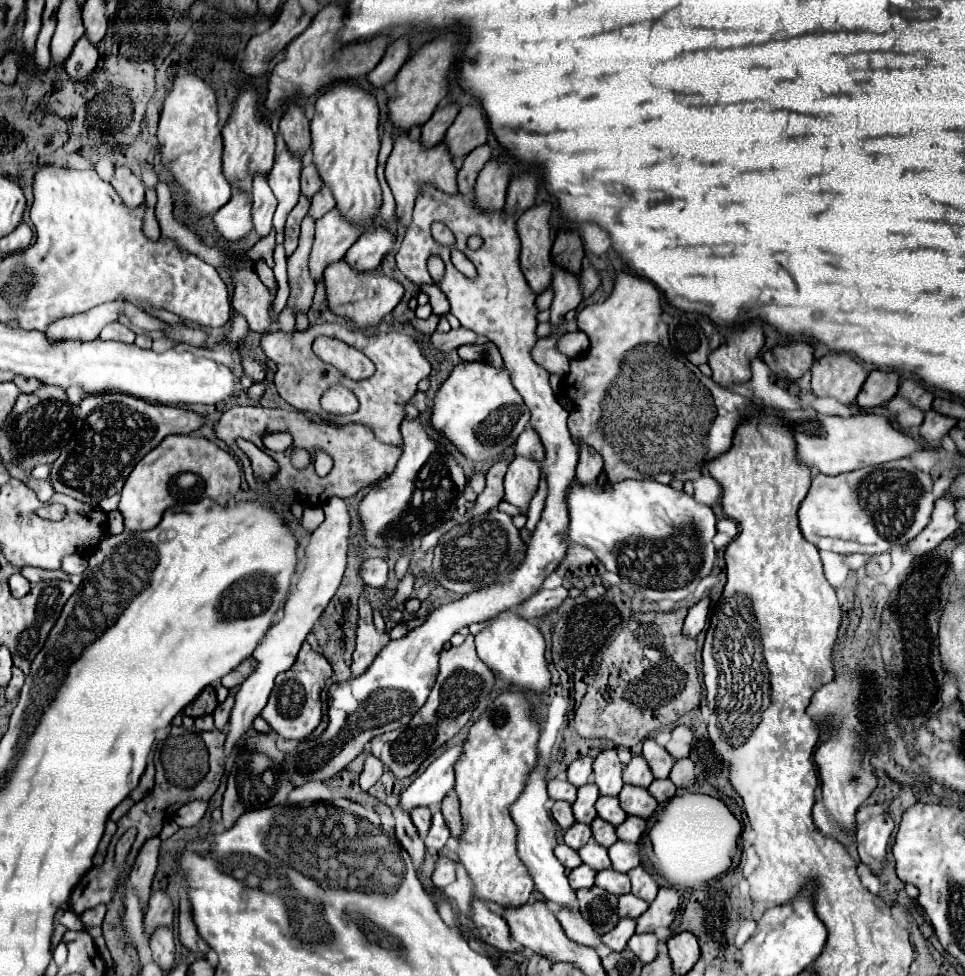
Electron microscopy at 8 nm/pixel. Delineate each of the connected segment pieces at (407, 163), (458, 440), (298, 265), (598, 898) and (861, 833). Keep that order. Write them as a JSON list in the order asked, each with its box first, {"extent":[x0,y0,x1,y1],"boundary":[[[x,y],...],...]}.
[{"extent":[386,132,458,226],"boundary":[[[406,132],[398,134],[394,138],[394,148],[392,154],[386,162],[386,180],[392,188],[392,194],[396,198],[396,214],[400,216],[400,222],[404,226],[410,224],[412,220],[412,208],[414,208],[414,200],[420,192],[420,184],[434,184],[436,188],[448,192],[448,194],[456,194],[458,186],[456,186],[456,166],[452,162],[452,154],[448,150],[448,146],[444,142],[432,146],[432,148],[424,148],[424,144],[420,140],[412,140]]]},{"extent":[430,362,542,462],"boundary":[[[460,362],[436,392],[430,418],[430,424],[442,432],[468,460],[496,460],[506,446],[516,442],[518,456],[530,456],[542,462],[542,440],[536,430],[528,426],[528,422],[530,410],[526,408],[518,390],[512,386],[510,372],[504,366],[494,368],[488,362]]]},{"extent":[288,216,316,312],"boundary":[[[306,216],[302,220],[300,244],[298,244],[296,252],[288,258],[288,282],[290,282],[288,304],[294,306],[296,312],[310,308],[312,296],[316,290],[316,286],[312,282],[310,268],[308,268],[310,250],[314,244],[314,224],[316,224],[316,220],[312,216]]]},{"extent":[576,888,620,934],"boundary":[[[582,888],[576,892],[578,902],[580,902],[580,912],[586,920],[592,922],[592,926],[600,932],[606,934],[610,932],[620,916],[618,916],[618,898],[604,888]]]},{"extent":[856,814,894,876],"boundary":[[[882,814],[864,822],[856,832],[860,862],[866,864],[870,872],[876,876],[882,874],[886,866],[886,850],[888,850],[892,830],[894,830],[892,818]]]}]

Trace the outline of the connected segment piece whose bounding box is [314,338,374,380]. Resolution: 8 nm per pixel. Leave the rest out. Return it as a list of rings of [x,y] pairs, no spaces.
[[[316,338],[314,340],[314,352],[324,362],[336,366],[344,376],[352,380],[362,380],[372,376],[374,364],[370,358],[366,358],[356,348],[344,344],[342,340],[330,340],[330,338]]]

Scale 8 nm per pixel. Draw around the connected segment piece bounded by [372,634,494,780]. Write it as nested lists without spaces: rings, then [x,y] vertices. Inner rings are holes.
[[[468,634],[462,646],[452,646],[440,652],[440,674],[426,704],[412,716],[410,724],[372,740],[372,754],[380,758],[396,778],[412,776],[418,766],[442,744],[452,740],[470,720],[482,698],[488,698],[494,686],[494,672],[476,656],[474,636]]]

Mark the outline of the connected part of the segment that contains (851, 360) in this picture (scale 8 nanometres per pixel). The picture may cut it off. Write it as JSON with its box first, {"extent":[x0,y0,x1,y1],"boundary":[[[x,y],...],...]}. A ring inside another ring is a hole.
{"extent":[812,352,870,404],"boundary":[[[830,352],[812,366],[812,392],[852,404],[870,370],[850,354]]]}

